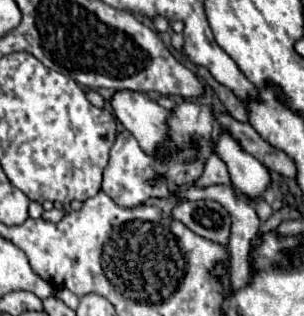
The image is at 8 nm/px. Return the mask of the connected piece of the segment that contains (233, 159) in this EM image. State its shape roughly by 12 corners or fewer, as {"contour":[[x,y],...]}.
{"contour":[[225,130],[213,144],[233,188],[249,200],[271,186],[269,170]]}

